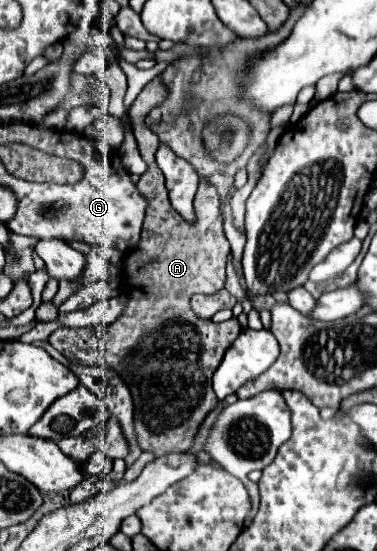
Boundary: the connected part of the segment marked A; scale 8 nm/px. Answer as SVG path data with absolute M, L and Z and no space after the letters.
M155 76L137 96L129 110L129 118L133 124L133 134L139 144L141 158L147 164L147 172L139 178L137 190L147 200L147 212L143 220L143 230L137 248L125 254L123 268L121 268L121 284L123 296L127 298L123 314L109 326L95 326L95 328L71 328L61 326L51 334L51 346L59 350L69 362L83 364L83 366L109 366L115 370L121 380L127 384L135 404L135 434L141 450L153 452L155 456L167 456L185 452L193 444L193 436L203 422L203 418L217 406L217 396L211 388L211 376L223 358L223 352L231 346L235 336L239 336L241 326L239 322L213 322L199 318L191 308L193 294L211 294L221 290L225 284L225 264L231 254L229 242L223 234L223 222L219 212L219 194L217 188L201 178L199 190L195 194L195 224L189 224L169 202L163 172L159 172L155 164L155 152L159 148L157 136L145 126L147 114L165 102L169 96L167 86L163 84L161 76Z

